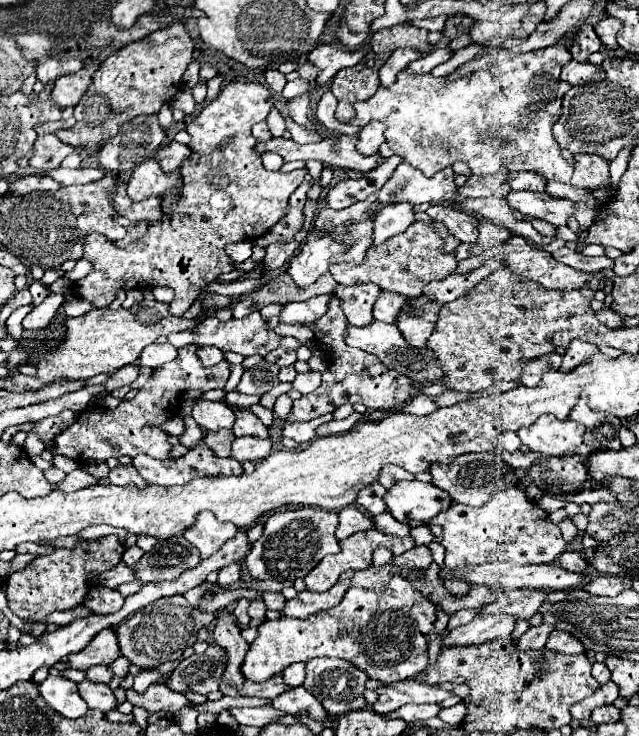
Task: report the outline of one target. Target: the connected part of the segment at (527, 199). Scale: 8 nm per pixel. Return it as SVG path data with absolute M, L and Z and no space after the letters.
M511 191L507 195L509 207L521 211L523 215L545 219L555 227L567 225L571 217L575 217L575 203L561 197L551 197L547 193L533 191Z

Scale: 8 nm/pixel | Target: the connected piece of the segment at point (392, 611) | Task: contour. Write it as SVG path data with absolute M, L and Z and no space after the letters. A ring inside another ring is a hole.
M395 575L387 591L353 587L339 605L319 611L305 621L295 617L265 619L257 627L259 635L249 645L241 671L249 681L267 681L297 661L307 663L313 657L341 657L381 683L405 681L427 667L427 635L435 619L435 605L403 577Z

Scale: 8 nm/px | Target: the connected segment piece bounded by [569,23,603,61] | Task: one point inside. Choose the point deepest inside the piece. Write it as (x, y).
(587, 42)

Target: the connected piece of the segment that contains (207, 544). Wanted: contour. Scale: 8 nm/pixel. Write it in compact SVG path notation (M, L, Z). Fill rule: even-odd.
M203 511L195 527L189 527L183 533L183 537L199 549L201 559L207 559L213 553L217 553L225 541L235 537L235 533L237 533L237 527L233 523L221 523L215 519L211 511Z

